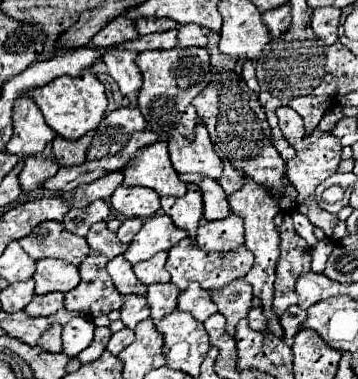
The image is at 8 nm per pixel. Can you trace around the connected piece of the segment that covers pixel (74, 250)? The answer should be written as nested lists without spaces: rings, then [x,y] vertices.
[[[53,220],[35,226],[31,234],[19,240],[19,244],[33,260],[57,258],[73,266],[79,266],[89,252],[85,238],[67,232],[61,222]]]

